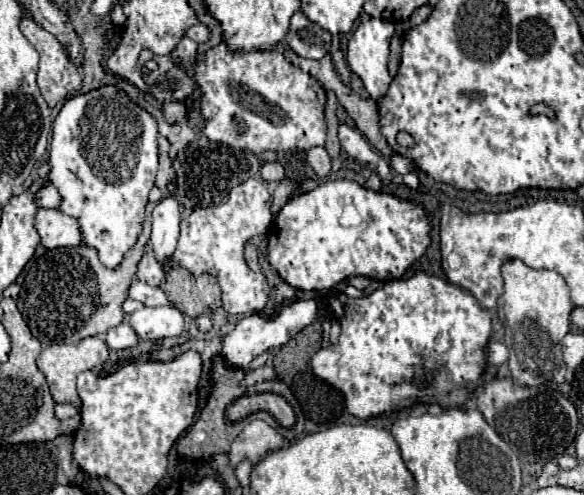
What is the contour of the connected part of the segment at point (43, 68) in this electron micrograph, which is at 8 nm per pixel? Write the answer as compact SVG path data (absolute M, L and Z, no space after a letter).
M23 17L23 35L29 39L29 43L37 43L37 53L41 57L37 85L47 105L55 107L57 103L73 97L83 87L83 79L61 51L59 41L41 31L41 27L35 27L35 23L27 23L27 17Z

